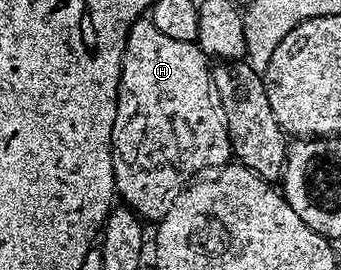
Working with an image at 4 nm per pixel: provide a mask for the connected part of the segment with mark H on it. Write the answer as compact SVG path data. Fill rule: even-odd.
M138 18L130 26L125 39L125 49L121 55L121 77L117 83L117 109L115 110L115 122L113 123L113 182L116 195L120 199L122 196L125 199L122 201L132 208L141 217L142 221L150 222L149 220L153 220L152 222L157 222L164 216L166 207L174 193L186 187L198 174L204 173L201 172L204 168L216 170L230 163L230 160L229 127L223 110L223 102L219 98L219 90L215 90L210 57L206 56L205 51L196 42L192 40L179 42L179 38L170 38L168 34L163 34L163 30L159 30L153 25L152 19Z

